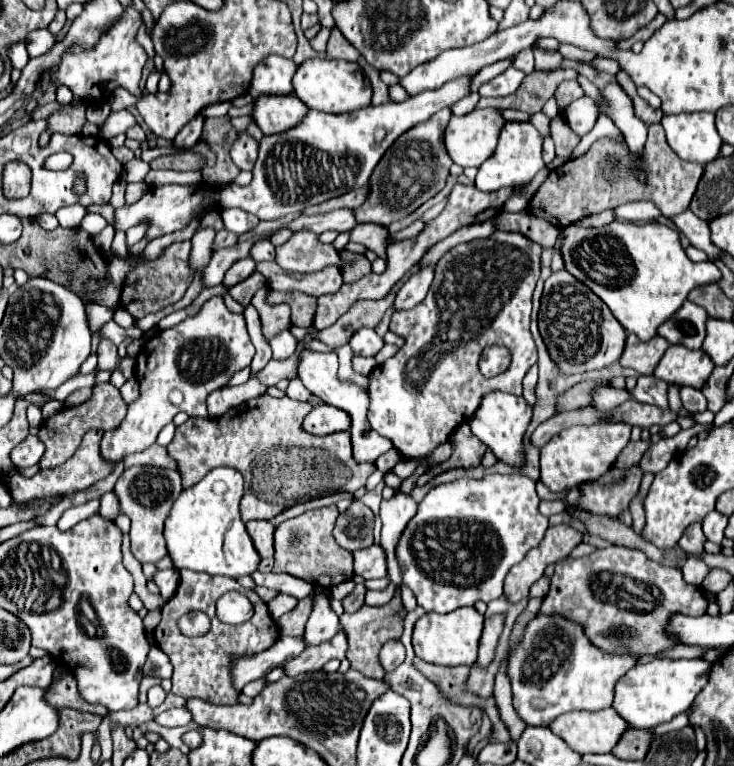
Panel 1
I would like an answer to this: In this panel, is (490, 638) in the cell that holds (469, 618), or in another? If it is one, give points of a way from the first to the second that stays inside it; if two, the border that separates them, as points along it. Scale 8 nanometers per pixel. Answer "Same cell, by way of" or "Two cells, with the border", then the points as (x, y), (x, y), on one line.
Two cells, with the border (471, 669), (471, 667), (474, 665), (474, 660), (478, 657), (478, 642), (482, 635), (482, 626), (484, 626), (485, 618)

